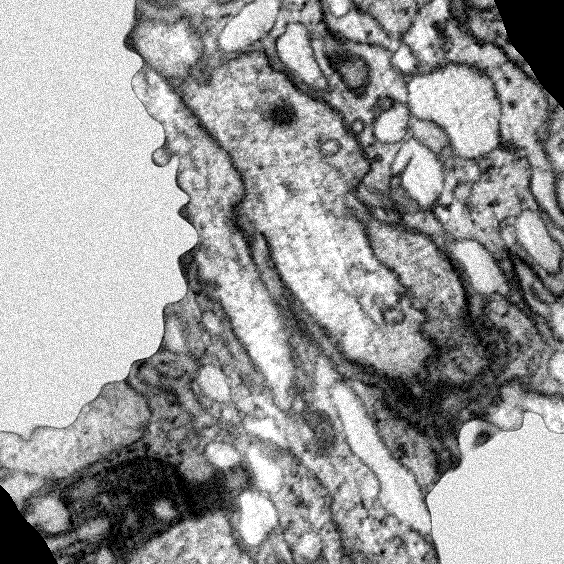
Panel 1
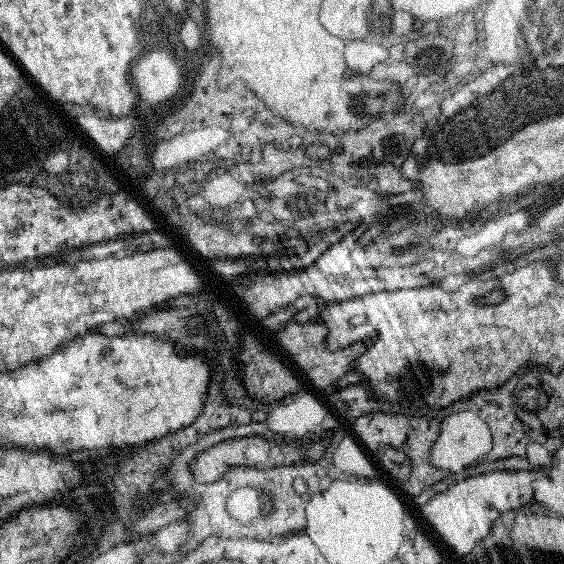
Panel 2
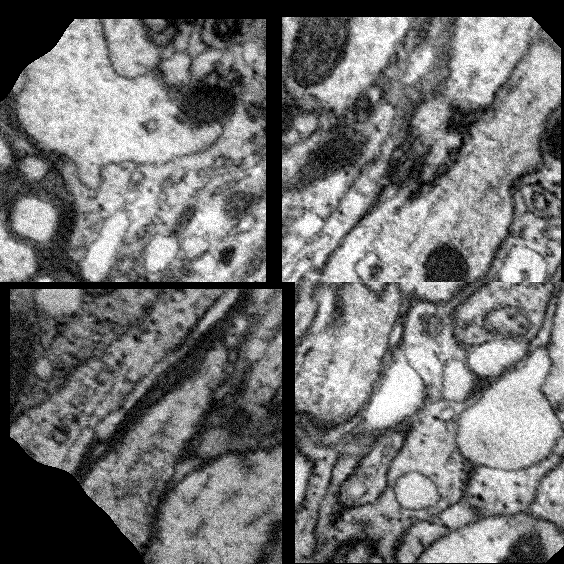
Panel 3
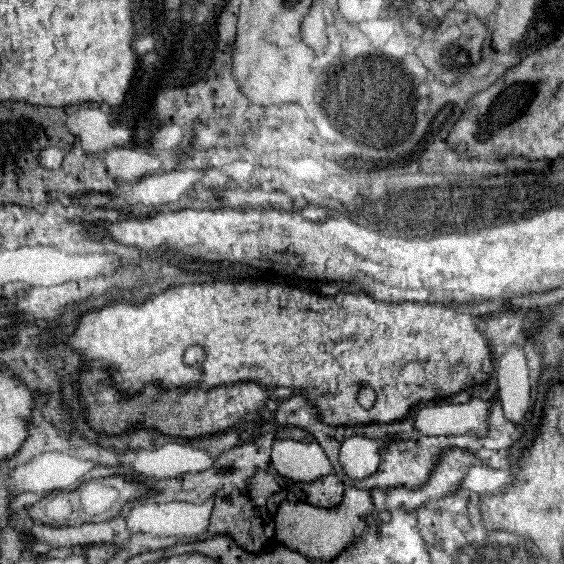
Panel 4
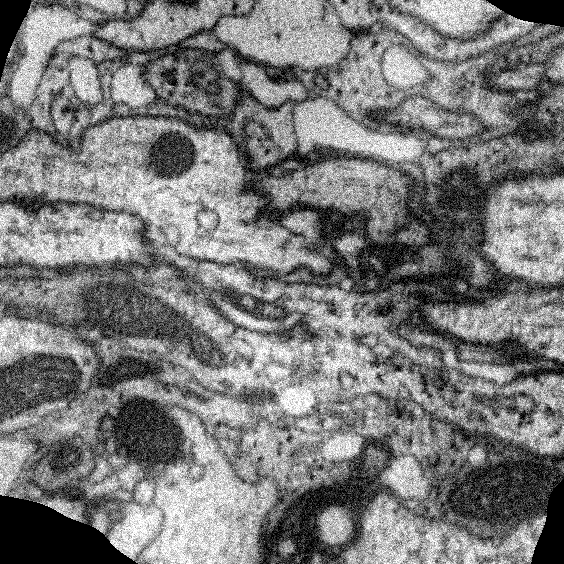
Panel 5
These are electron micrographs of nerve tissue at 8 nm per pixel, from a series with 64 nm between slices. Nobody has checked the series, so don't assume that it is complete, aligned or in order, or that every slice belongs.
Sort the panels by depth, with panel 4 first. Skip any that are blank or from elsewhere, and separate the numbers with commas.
4, 1, 5, 3, 2

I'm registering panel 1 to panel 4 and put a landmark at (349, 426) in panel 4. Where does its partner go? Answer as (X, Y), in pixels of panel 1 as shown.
(366, 147)

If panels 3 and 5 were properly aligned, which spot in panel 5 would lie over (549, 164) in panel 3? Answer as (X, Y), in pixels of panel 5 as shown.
(26, 121)

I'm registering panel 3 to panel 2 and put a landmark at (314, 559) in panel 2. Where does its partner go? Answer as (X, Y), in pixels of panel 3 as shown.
(504, 477)

